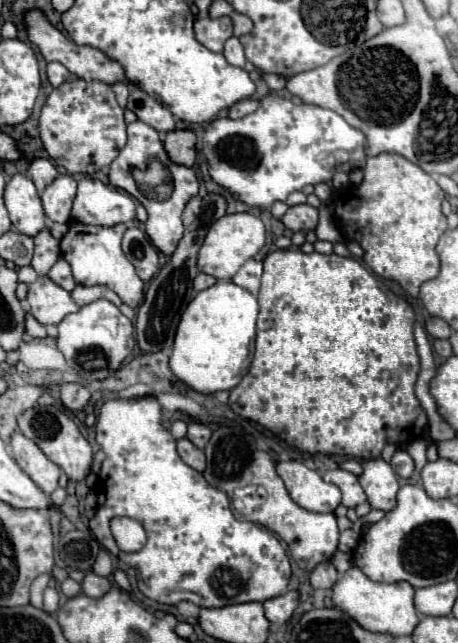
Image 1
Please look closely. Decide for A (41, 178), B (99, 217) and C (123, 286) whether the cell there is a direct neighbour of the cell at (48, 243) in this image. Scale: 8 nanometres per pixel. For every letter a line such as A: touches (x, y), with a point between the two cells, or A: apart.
A: apart
B: apart
C: touches (59, 249)

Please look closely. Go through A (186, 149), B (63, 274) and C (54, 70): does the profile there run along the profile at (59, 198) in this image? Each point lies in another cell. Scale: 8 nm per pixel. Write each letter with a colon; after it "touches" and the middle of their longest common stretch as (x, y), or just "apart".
A: apart
B: apart
C: apart

